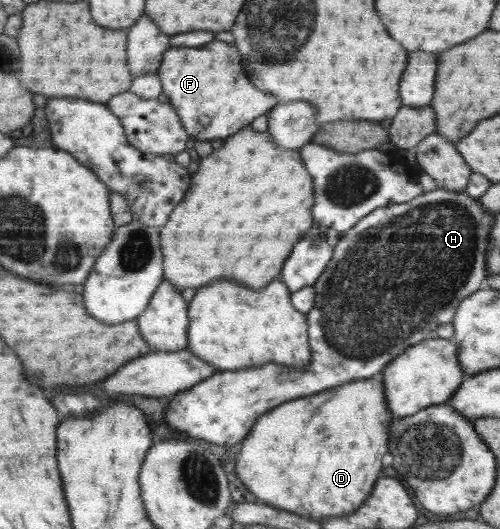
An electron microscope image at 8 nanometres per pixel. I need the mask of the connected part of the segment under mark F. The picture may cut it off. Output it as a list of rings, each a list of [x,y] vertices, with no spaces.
[[[214,41],[214,43],[208,43],[206,47],[192,47],[192,49],[190,47],[172,47],[164,53],[164,58],[156,74],[160,78],[162,91],[170,98],[169,103],[174,106],[174,110],[190,138],[200,141],[225,140],[250,125],[256,117],[268,113],[278,104],[274,94],[262,93],[262,90],[258,91],[248,81],[240,63],[242,63],[240,53],[234,49],[234,45],[224,43],[224,41]]]

